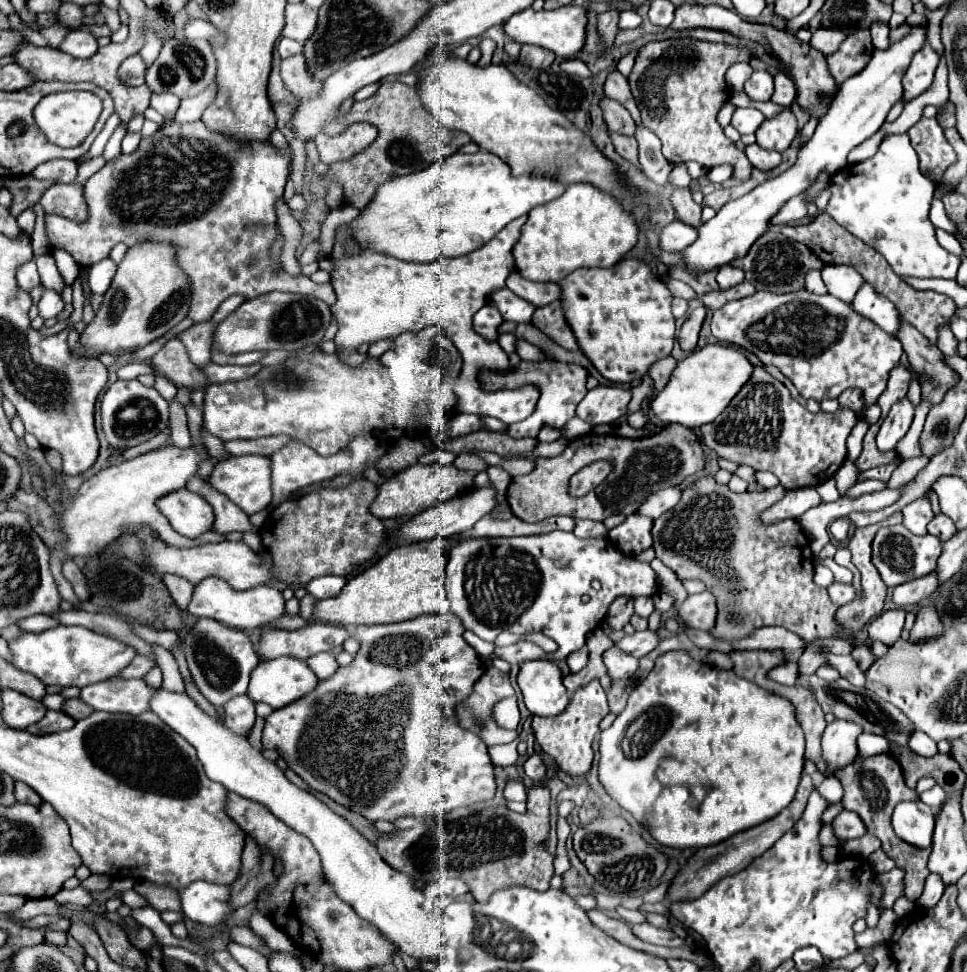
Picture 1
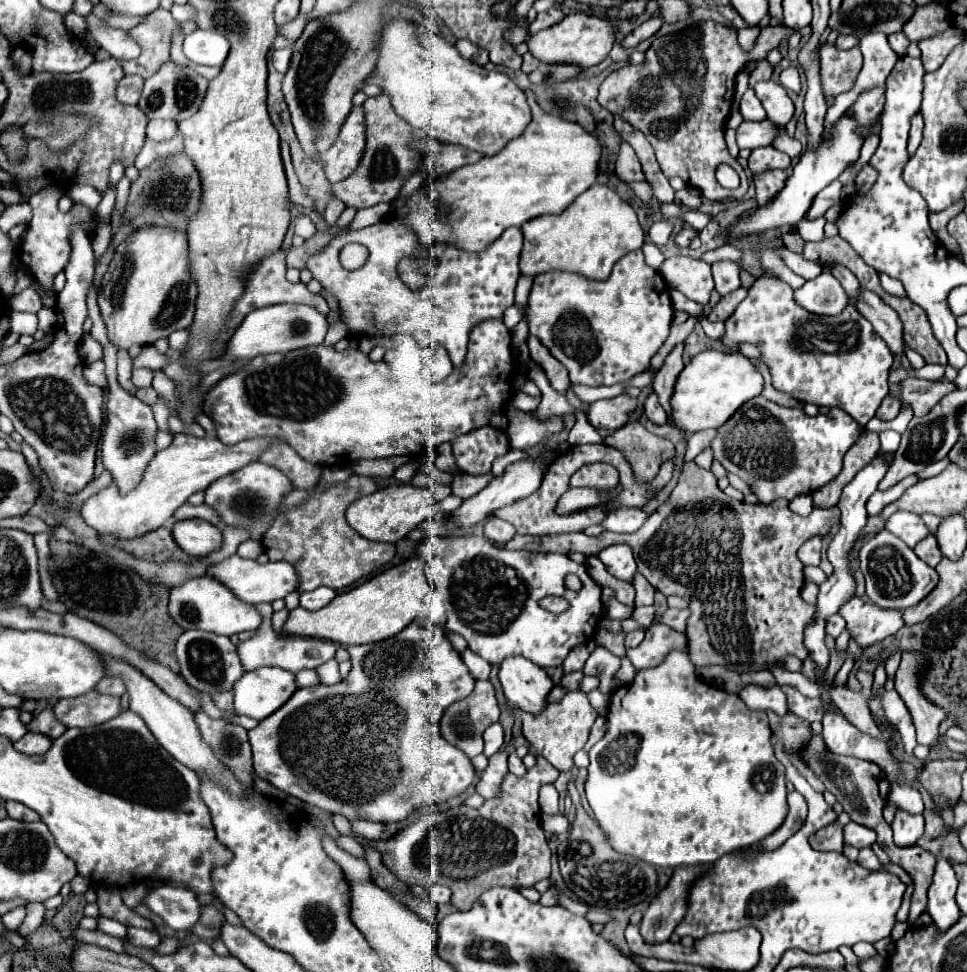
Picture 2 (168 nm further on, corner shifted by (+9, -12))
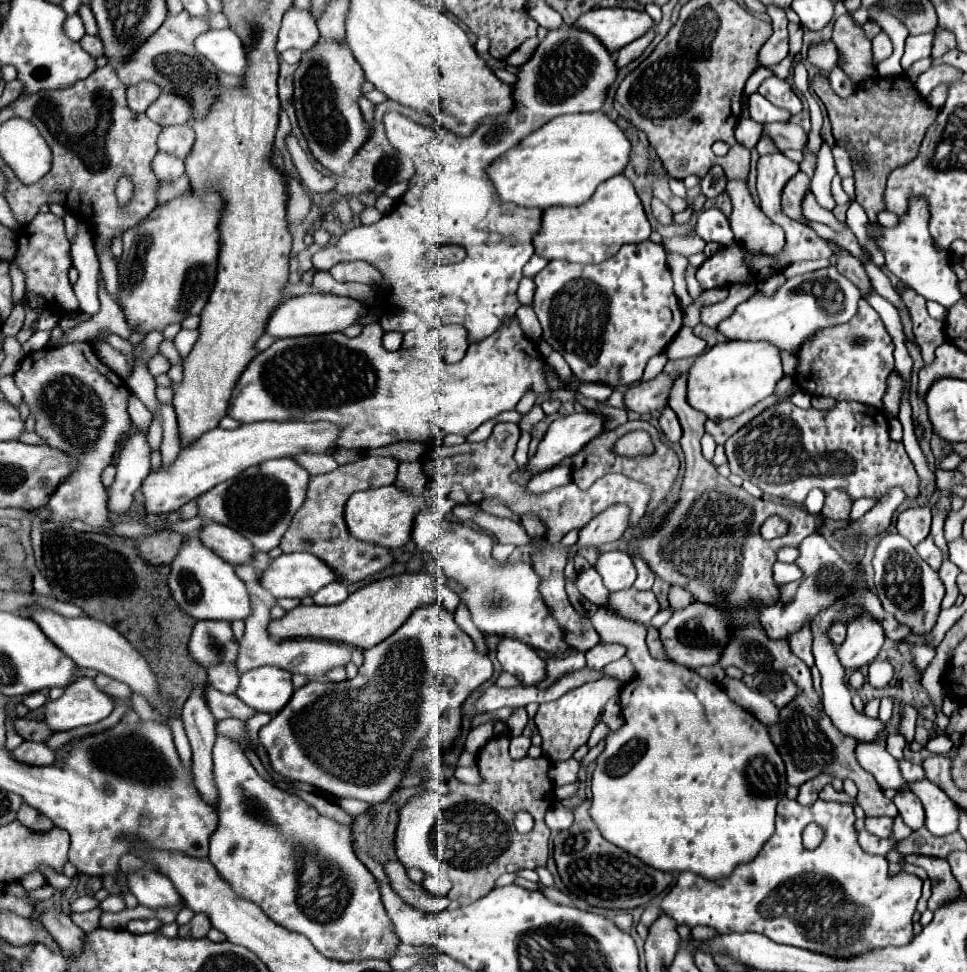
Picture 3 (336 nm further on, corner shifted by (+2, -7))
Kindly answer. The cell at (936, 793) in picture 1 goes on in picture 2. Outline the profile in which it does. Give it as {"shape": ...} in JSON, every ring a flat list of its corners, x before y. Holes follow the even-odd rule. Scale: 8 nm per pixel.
{"shape":[[893,785,889,791,889,801,909,813,921,813,921,809,925,809,921,793,917,789,905,787,905,785]]}

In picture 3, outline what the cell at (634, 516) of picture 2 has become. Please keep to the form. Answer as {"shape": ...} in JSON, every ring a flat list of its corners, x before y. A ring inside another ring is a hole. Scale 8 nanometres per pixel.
{"shape":[[614,504,612,508,606,508,604,512,600,512,592,522,588,522,580,530,578,544,586,546,586,548,590,548,590,546,600,548,602,544,620,540,628,528,628,520,630,520,628,506]]}

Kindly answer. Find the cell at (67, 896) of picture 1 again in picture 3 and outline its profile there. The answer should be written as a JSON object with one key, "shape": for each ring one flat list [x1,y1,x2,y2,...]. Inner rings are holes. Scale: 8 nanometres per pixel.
{"shape":[[130,920,126,930,132,934,146,934,146,932,156,932,162,922,158,920]]}

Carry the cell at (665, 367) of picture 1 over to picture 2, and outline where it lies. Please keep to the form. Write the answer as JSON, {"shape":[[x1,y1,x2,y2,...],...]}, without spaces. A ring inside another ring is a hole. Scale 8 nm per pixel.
{"shape":[[655,393,649,395,649,399,645,401,645,409,643,409,643,411,645,411,645,417,647,417,651,423,655,423,655,425,665,425,665,423,667,423,667,415,665,415,665,411,661,409]]}

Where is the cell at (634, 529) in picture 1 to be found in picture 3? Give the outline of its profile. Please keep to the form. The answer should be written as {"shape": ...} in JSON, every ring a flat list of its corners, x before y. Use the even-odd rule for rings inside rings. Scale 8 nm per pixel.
{"shape":[[620,550,600,554,596,562,596,570,610,592,630,588,636,580,636,568,632,564,632,558]]}

